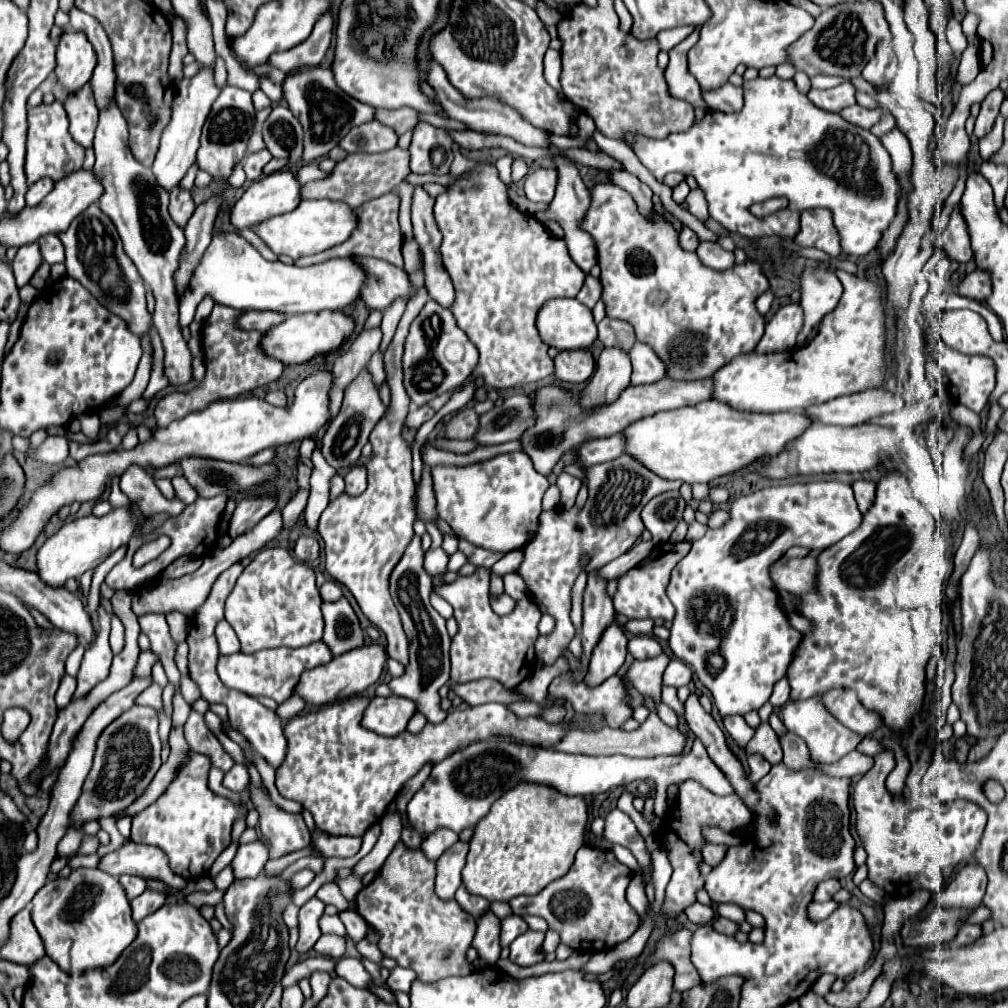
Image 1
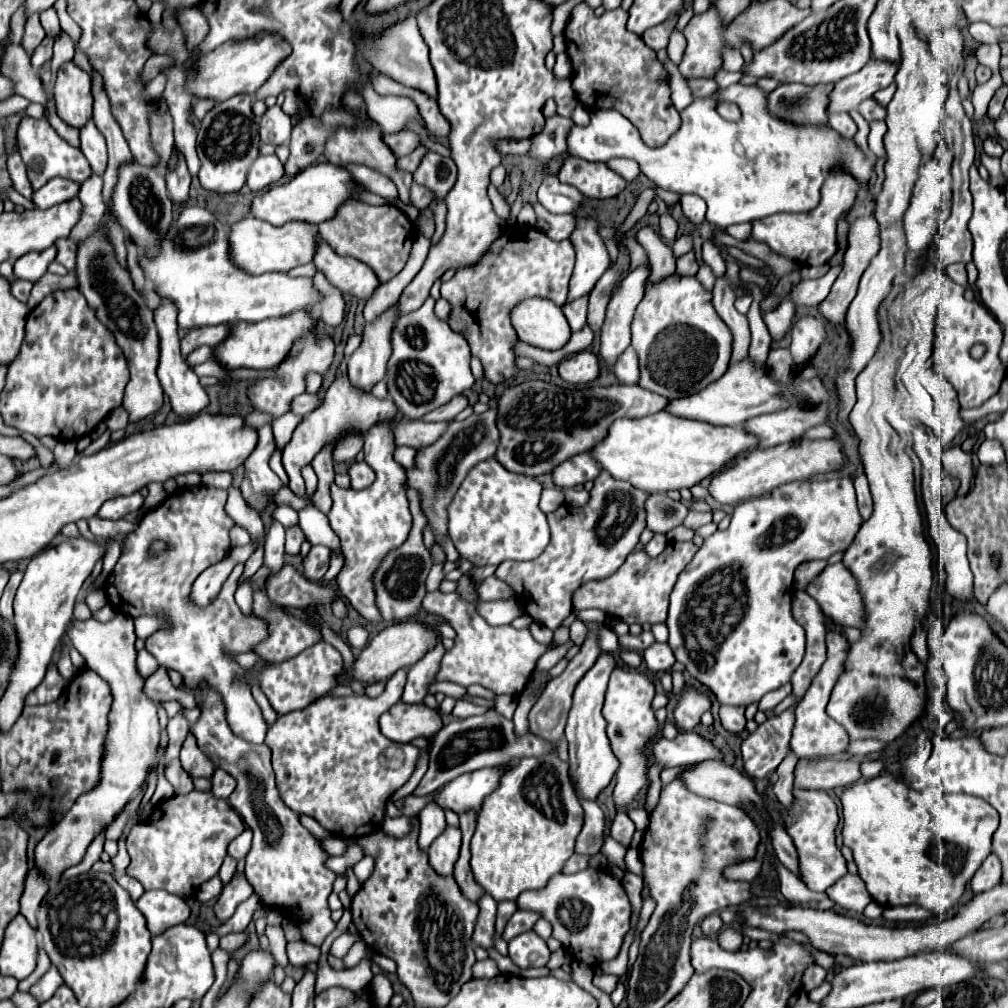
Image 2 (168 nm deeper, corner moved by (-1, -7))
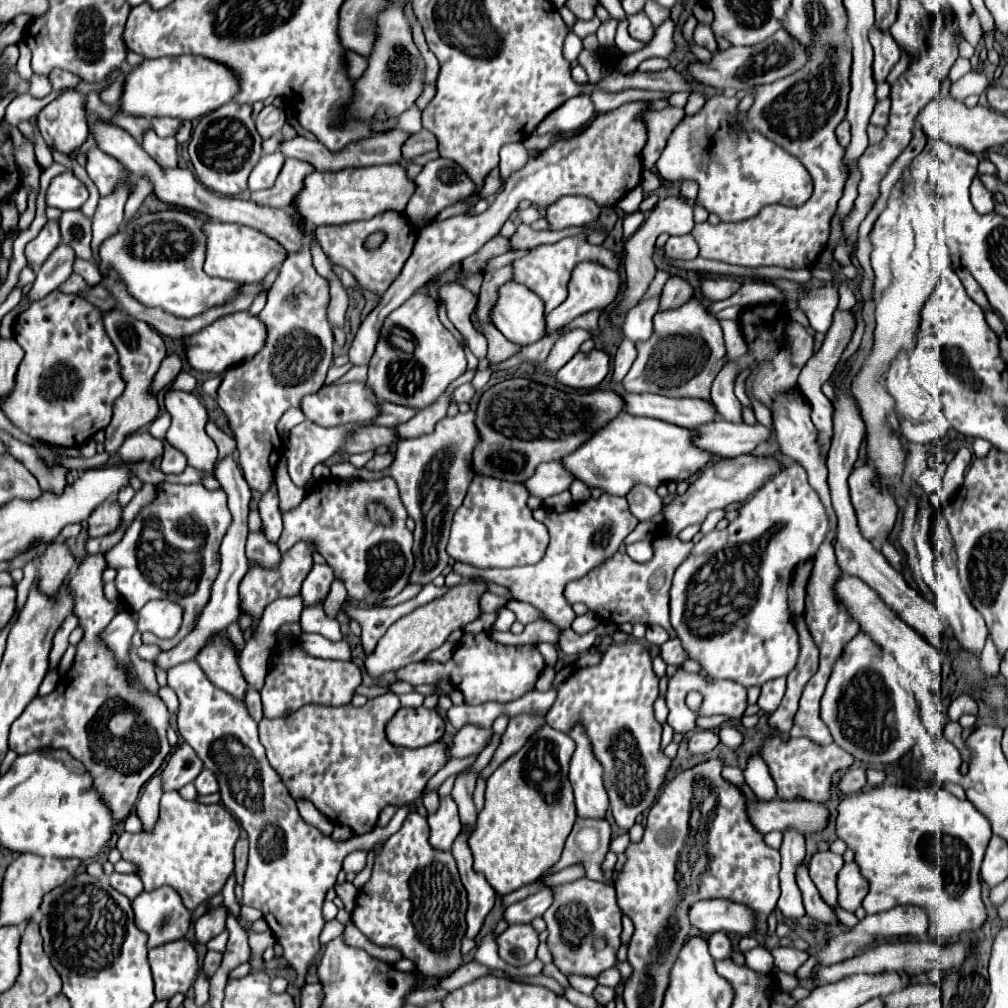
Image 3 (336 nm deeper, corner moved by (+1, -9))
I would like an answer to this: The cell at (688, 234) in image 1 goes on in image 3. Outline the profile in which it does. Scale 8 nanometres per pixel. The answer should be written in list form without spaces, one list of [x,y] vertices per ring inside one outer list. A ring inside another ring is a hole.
[[[672,276],[672,278],[668,278],[668,282],[664,284],[664,290],[662,290],[662,296],[660,296],[660,312],[680,308],[690,298],[692,298],[690,284],[684,278],[680,278],[680,276]]]

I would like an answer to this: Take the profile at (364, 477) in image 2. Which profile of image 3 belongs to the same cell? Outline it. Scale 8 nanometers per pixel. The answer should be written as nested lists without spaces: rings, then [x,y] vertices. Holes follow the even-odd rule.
[[[386,452],[386,454],[376,454],[368,464],[366,464],[366,468],[368,470],[384,470],[384,468],[388,468],[390,464],[392,464],[392,460],[394,460],[394,454],[392,452]]]

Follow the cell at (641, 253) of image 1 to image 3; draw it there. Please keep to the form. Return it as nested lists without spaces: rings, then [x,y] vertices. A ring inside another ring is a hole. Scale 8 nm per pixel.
[[[692,298],[686,306],[678,310],[668,310],[668,312],[658,312],[654,316],[654,334],[650,336],[650,342],[642,342],[638,348],[638,358],[626,378],[622,380],[622,386],[626,392],[654,392],[654,394],[664,394],[664,396],[686,396],[686,398],[700,398],[700,400],[710,400],[710,386],[716,374],[724,366],[726,358],[726,346],[722,338],[722,328],[720,322],[716,320],[714,314],[710,314],[696,298]]]

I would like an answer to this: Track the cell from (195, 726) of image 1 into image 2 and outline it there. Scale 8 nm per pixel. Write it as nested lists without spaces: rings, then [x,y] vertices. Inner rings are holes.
[[[192,734],[186,736],[182,752],[180,752],[180,760],[182,760],[182,768],[190,774],[190,776],[204,776],[204,778],[212,778],[216,766],[212,766],[212,760],[208,760],[208,756],[198,748],[196,738]]]

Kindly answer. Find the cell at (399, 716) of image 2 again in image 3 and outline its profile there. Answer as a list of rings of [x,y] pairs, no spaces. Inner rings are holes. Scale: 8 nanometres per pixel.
[[[400,708],[388,722],[386,736],[396,746],[422,748],[444,736],[444,720],[436,708]]]

